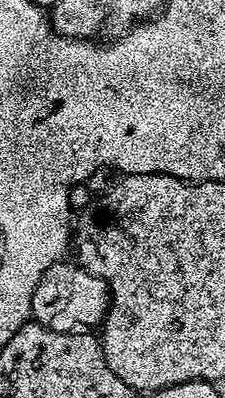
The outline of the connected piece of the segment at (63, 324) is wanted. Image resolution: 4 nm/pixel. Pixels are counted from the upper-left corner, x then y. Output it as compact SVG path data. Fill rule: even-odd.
M67 261L55 262L47 269L45 276L37 280L33 288L33 300L29 303L29 314L34 321L53 332L87 332L98 327L107 317L107 308L111 305L111 291L107 289L105 280L93 276L84 266Z

